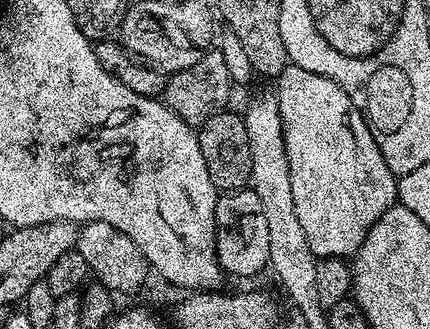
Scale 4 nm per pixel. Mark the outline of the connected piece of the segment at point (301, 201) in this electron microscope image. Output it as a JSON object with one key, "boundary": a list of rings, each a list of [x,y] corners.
{"boundary":[[[288,62],[277,80],[279,112],[283,122],[285,153],[289,157],[289,182],[293,185],[293,209],[297,209],[297,221],[305,229],[309,248],[319,259],[347,259],[359,251],[369,229],[381,213],[397,203],[397,175],[385,165],[377,141],[363,120],[363,114],[353,105],[349,93],[327,75],[309,73],[296,63]]]}

